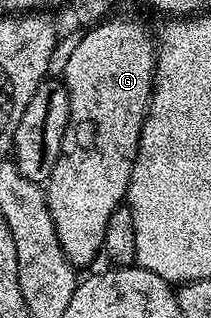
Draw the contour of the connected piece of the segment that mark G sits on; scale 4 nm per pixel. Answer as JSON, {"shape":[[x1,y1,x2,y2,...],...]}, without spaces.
{"shape":[[114,17,106,20,92,28,84,31,85,35,73,46,73,51,65,58,65,75,63,81,65,91,69,94,69,119,67,128,63,132,63,148,59,160,55,160,55,168,51,172,48,182,44,183,45,199,51,212,51,220,55,224,55,232,59,236,59,244,67,256,67,260,73,263,74,267,89,266,96,260,97,254,103,250,103,232,107,232,107,220,111,220,111,212,119,208,129,193,129,181,133,171,133,161,139,148,139,136,145,123,145,113,149,110,149,97,153,95,153,73,157,67,157,50,155,49,155,38,149,35,149,30,141,22,124,22,123,19]]}

